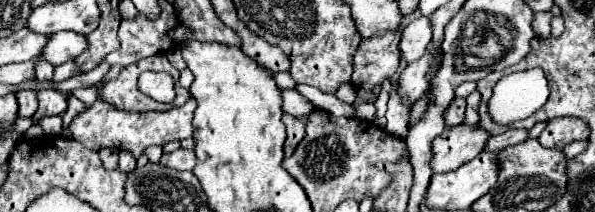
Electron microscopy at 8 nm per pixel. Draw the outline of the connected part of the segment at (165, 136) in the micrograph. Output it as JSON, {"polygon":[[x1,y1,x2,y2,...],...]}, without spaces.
{"polygon":[[98,95,92,109,74,117,74,121,70,123,68,129,72,131,74,139,78,139,84,147,88,147,92,151,112,147,118,151,122,151,122,149,130,151,134,157,140,157,148,145,166,145,170,141,182,141,182,139,192,137,192,113,194,113,194,109,196,109,196,101,190,97,184,105,174,107,170,111,128,113,128,111,118,111,118,107,102,101,102,97]]}

